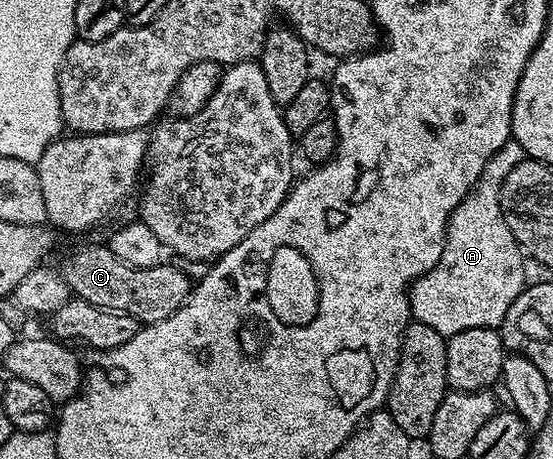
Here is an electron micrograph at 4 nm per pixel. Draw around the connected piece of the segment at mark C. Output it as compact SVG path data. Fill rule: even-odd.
M106 244L99 246L83 246L75 250L61 265L61 273L72 295L102 310L116 310L137 319L141 324L150 324L165 320L169 315L183 306L185 299L191 295L192 279L187 279L175 266L127 266L121 261Z

